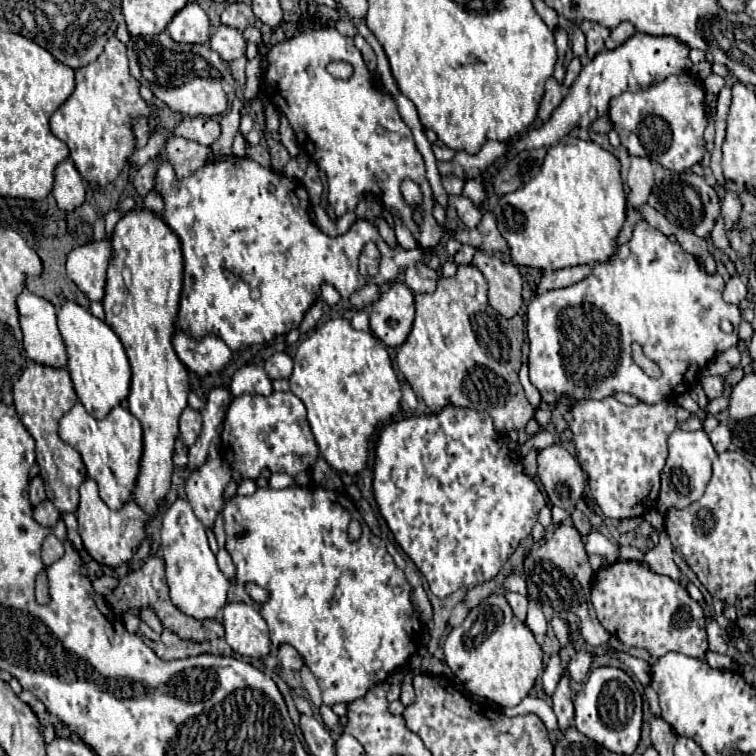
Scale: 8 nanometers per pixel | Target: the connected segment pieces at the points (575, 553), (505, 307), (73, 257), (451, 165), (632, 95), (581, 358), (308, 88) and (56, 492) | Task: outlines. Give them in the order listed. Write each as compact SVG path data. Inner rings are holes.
M559 524L555 532L537 544L525 558L525 580L529 598L551 606L555 612L573 612L581 620L581 636L591 646L605 646L611 634L599 624L593 610L589 610L589 592L593 582L593 568L585 552L585 544L575 526Z
M477 252L473 266L483 272L489 284L489 304L505 318L511 318L521 308L523 278L515 264L507 264L487 252Z
M107 240L89 242L67 256L67 276L91 302L103 302L109 256L111 244Z
M487 140L487 144L477 154L467 154L465 150L457 150L455 156L447 162L437 162L441 174L455 174L463 180L481 176L497 158L507 152L509 142L495 142Z
M691 74L667 76L663 82L651 84L645 90L625 92L621 96L615 96L609 102L609 116L611 116L611 122L619 130L621 144L627 146L631 156L647 156L651 162L659 162L661 166L665 166L669 170L683 172L683 170L691 168L693 164L697 164L705 154L703 132L707 126L707 118L705 118L703 98L705 98L705 90L703 90L703 84L699 78L695 78Z
M645 220L637 222L635 230L633 230L633 236L627 244L621 244L615 252L615 256L609 260L609 262L603 262L603 264L595 264L591 274L587 278L583 278L581 282L573 284L573 286L567 286L567 288L561 288L561 290L549 290L549 292L543 292L539 294L531 304L529 304L529 310L527 310L527 336L529 336L529 342L531 342L531 352L529 352L529 376L531 376L531 382L539 388L541 392L541 398L553 406L557 402L559 396L569 396L573 402L579 402L579 400L603 400L603 398L609 398L613 396L615 392L627 392L627 394L633 394L639 402L645 402L645 404L657 404L661 400L667 400L667 398L675 398L679 394L685 394L689 392L697 382L699 382L699 376L703 374L705 366L719 354L719 352L725 352L727 348L735 346L739 336L737 336L737 328L739 328L739 322L741 322L741 316L739 316L739 308L735 304L727 304L723 300L723 288L725 288L725 282L719 274L707 274L699 262L687 254L677 242L671 242L665 234L661 234L659 230L655 230L653 226L649 226ZM559 330L571 330L571 364L565 366L565 360L561 356L561 332ZM637 342L641 348L643 348L643 354L653 360L659 368L661 368L661 378L649 378L635 362L633 362L633 356L631 356L631 344Z
M323 26L279 42L269 52L263 90L277 110L289 118L299 148L303 148L327 176L329 204L337 216L343 216L347 210L355 210L363 192L373 192L381 196L385 208L399 212L419 244L425 248L439 244L443 228L431 214L433 194L425 178L425 164L417 152L413 134L401 120L391 94L373 86L361 52L355 48L351 38L339 34L335 28ZM341 60L355 68L349 80L333 78L327 72L331 62ZM407 178L417 182L427 198L427 208L423 208L423 228L415 228L415 224L411 224L415 208L407 208L401 194L401 182Z
M29 364L13 388L15 410L21 422L27 426L31 436L35 438L36 462L39 462L40 475L45 480L47 498L55 504L55 508L65 512L77 512L79 506L79 486L87 478L85 464L79 452L63 442L57 434L59 420L65 412L73 408L77 402L77 394L73 390L71 376L65 368L49 368L41 364Z

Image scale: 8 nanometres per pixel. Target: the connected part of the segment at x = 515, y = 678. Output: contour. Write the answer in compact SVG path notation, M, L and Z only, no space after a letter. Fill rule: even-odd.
M491 594L487 600L483 600L479 606L471 608L471 612L467 614L465 622L457 628L451 630L451 634L445 640L443 646L445 652L445 660L449 664L449 668L453 670L453 674L465 684L465 688L471 694L483 696L493 700L499 706L517 706L533 688L537 676L543 672L543 652L541 646L535 642L531 630L515 618L507 598L503 594Z

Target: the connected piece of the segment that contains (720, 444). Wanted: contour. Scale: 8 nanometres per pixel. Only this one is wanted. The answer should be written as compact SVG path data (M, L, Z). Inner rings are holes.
M719 424L713 432L709 432L709 438L711 438L711 444L717 452L725 452L732 442L732 432L725 424Z

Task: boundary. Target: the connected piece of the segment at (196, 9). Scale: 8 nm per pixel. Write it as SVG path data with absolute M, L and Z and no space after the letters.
M191 2L187 4L187 8L175 14L167 32L181 44L209 44L211 22L207 12L197 2Z

